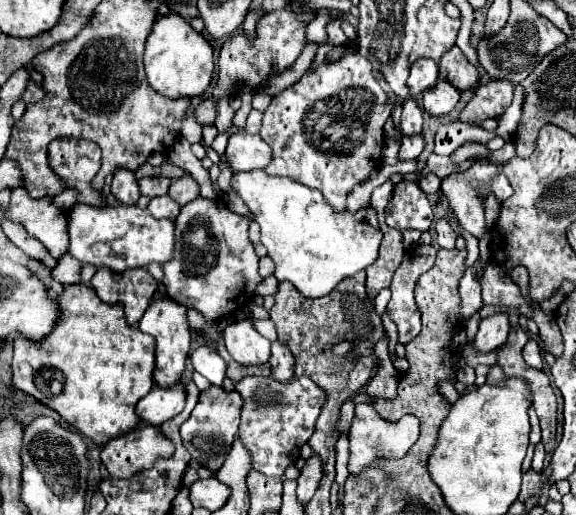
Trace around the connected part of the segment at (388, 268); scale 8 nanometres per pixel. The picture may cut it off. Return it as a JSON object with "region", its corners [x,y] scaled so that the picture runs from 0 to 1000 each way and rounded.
{"region":[[[661,433],[661,449],[665,449],[665,468],[658,480],[658,499],[651,503],[651,511],[644,511],[637,518],[634,561],[637,561],[637,577],[644,584],[655,577],[655,569],[661,561],[679,553],[682,530],[703,495],[703,483],[696,472],[696,449],[679,445],[668,433]]]}

